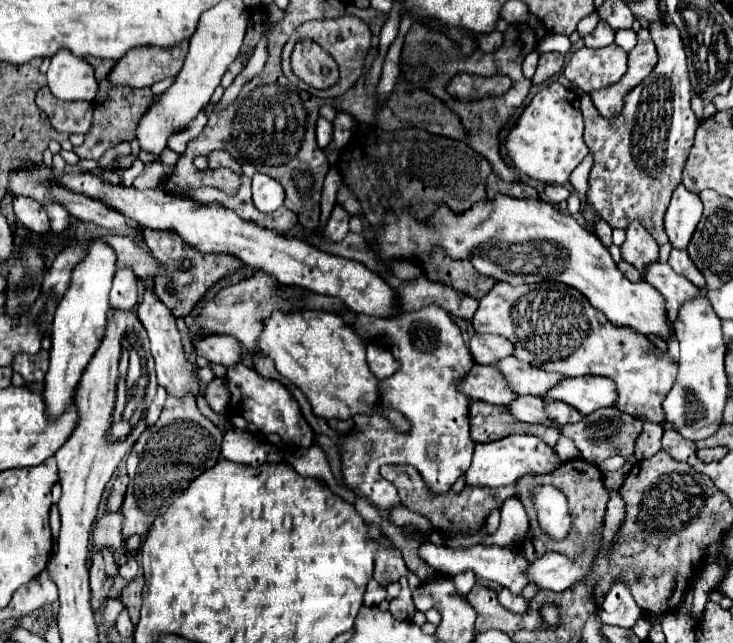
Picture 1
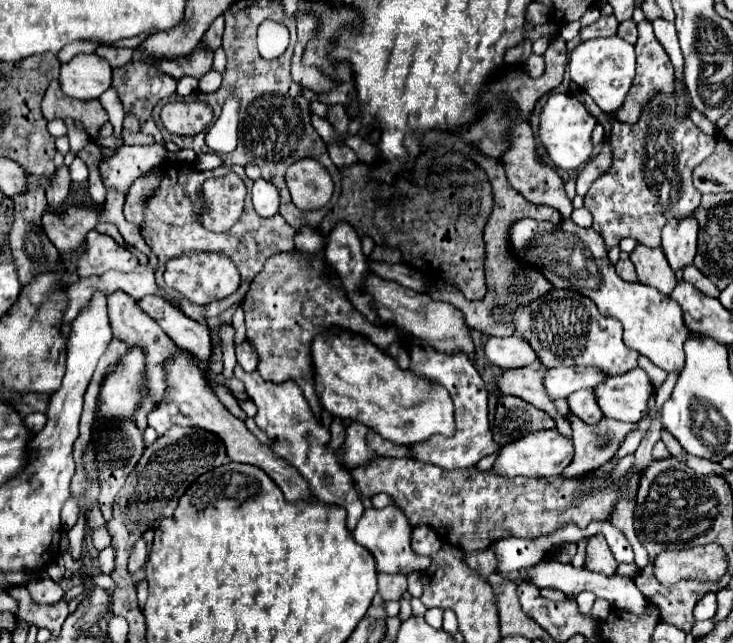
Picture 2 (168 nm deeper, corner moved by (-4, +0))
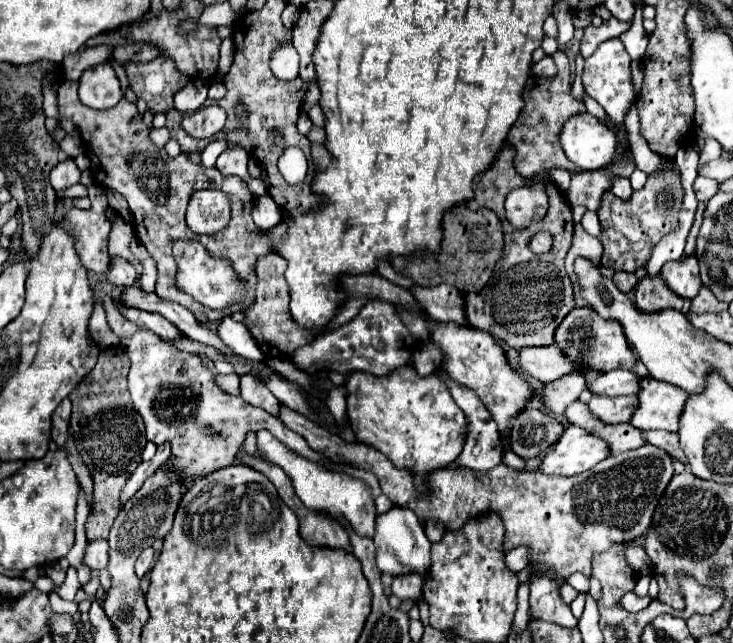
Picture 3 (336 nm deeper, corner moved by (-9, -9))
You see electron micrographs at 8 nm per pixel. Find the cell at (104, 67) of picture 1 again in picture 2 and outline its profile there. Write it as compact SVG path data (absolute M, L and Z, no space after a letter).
M100 45L96 49L96 55L102 57L102 59L106 59L110 63L110 67L120 67L120 65L126 65L132 59L134 51L132 49L120 49L120 47L104 47L104 45Z

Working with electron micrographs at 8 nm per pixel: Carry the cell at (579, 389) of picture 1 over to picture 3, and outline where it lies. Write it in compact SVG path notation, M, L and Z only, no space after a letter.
M645 378L641 382L639 406L631 418L631 426L639 430L669 430L677 432L681 408L689 394L673 384Z

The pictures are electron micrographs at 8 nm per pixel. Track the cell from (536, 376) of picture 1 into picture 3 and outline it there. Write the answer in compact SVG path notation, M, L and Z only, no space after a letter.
M613 370L607 374L599 374L593 382L589 382L589 390L599 396L621 396L621 394L637 394L641 388L641 376L637 372Z

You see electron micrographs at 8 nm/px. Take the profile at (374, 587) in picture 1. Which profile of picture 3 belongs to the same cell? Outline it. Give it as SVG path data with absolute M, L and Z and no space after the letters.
M409 574L409 576L397 576L393 580L391 590L393 590L393 594L399 600L405 600L405 598L417 600L423 594L423 578L421 576L413 576L413 574Z

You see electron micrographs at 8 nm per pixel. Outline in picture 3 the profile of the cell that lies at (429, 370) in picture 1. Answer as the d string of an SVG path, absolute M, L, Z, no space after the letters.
M439 372L439 376L447 382L451 396L453 396L453 398L455 398L455 402L459 404L459 408L465 412L467 422L469 422L467 442L465 442L465 448L463 448L461 456L457 458L459 466L465 466L465 468L471 468L471 470L477 470L477 472L485 472L485 470L491 470L493 466L501 464L503 446L501 446L501 438L499 438L497 424L495 424L495 420L491 418L491 414L487 412L487 408L481 404L481 400L477 398L477 394L475 394L475 392L469 392L467 388L459 386L457 382L453 382L453 380L447 376L447 372Z

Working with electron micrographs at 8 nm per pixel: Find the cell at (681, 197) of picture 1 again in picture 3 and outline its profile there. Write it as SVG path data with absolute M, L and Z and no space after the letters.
M689 256L685 262L667 262L661 270L661 278L671 292L689 300L693 300L703 286L695 256Z

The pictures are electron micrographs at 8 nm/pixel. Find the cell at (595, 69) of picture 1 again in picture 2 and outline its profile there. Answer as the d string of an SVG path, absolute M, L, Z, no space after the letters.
M616 35L608 39L592 39L580 43L572 51L568 63L572 81L576 81L580 89L584 89L596 101L596 105L610 115L624 103L624 95L628 93L634 79L634 67L636 67L634 47Z

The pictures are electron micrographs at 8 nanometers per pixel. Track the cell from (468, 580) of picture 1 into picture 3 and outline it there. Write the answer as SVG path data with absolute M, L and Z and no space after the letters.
M513 548L513 550L509 550L507 556L505 556L505 562L513 572L521 572L523 568L529 566L529 548Z

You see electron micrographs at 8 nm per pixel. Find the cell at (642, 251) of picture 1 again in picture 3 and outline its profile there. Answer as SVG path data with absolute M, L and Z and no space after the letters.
M645 276L643 280L639 280L637 284L637 292L635 292L635 304L641 312L651 314L651 312L659 312L659 310L681 310L683 308L683 298L675 296L665 282L661 280L661 276Z

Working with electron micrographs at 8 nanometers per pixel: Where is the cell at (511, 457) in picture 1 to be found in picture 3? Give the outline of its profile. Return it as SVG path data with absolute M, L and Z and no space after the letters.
M569 426L553 450L545 454L539 472L573 476L585 472L587 468L593 468L609 456L611 450L605 440L585 432L583 428Z

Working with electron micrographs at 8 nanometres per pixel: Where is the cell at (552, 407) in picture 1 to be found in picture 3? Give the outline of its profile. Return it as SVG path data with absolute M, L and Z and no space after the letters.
M593 396L589 408L605 424L629 422L629 416L633 416L633 408L637 408L637 396Z

